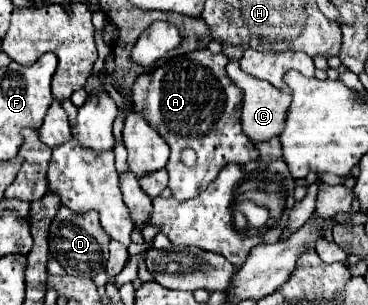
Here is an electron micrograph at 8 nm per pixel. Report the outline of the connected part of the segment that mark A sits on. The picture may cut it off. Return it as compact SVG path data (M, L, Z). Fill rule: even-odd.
M206 50L188 52L176 56L152 72L140 74L132 86L132 108L140 112L152 128L170 146L170 160L166 172L170 176L168 188L178 200L196 198L218 172L228 164L246 164L258 160L254 140L244 136L240 128L240 88L228 80L226 64L230 60L220 52L212 54ZM192 148L198 154L196 166L188 168L180 162L180 152Z

